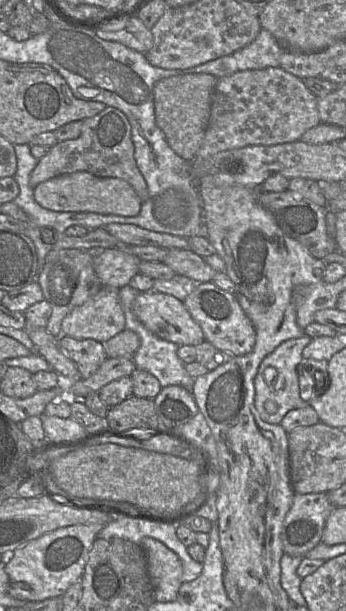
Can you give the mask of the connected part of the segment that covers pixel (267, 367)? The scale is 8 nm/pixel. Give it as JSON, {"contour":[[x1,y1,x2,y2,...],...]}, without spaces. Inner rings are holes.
{"contour":[[304,334,300,338,289,339,281,343,271,354,266,356,258,369,254,380,255,407,261,419,269,424,281,424,284,416,293,409,303,408,308,405,300,397,297,367,303,360,302,352,311,342,312,338],[271,400,276,404,276,412,269,413,265,403]]}

